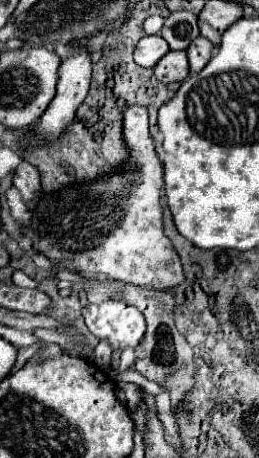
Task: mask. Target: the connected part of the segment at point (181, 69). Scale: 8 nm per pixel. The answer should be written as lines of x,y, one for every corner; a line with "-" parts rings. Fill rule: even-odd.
170,51
156,67
154,67
156,79
162,81
164,85
174,83
174,81
184,81
188,77
188,59
184,51

